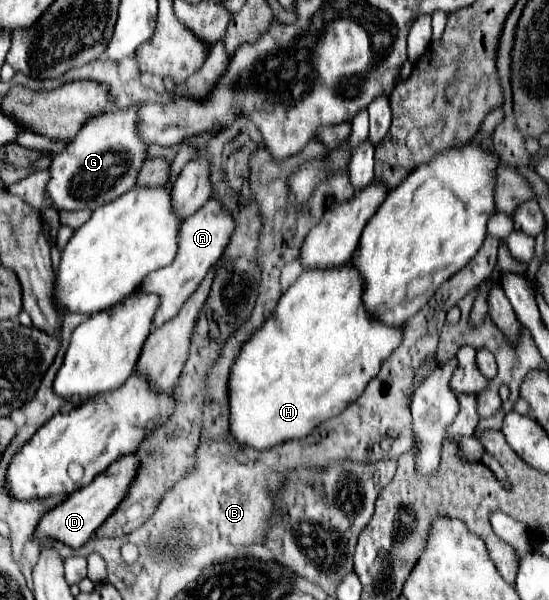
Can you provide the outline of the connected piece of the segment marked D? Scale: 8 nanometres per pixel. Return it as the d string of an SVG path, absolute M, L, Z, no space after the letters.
M133 454L113 462L103 474L99 474L99 478L95 478L95 482L91 482L91 486L85 486L83 490L73 492L63 504L55 506L53 510L49 510L43 516L39 526L37 526L35 540L49 536L49 538L61 540L63 544L67 544L71 548L81 548L95 534L95 530L119 508L119 504L123 502L123 498L129 492L129 486L137 478L139 464L141 464L139 456L133 458Z

